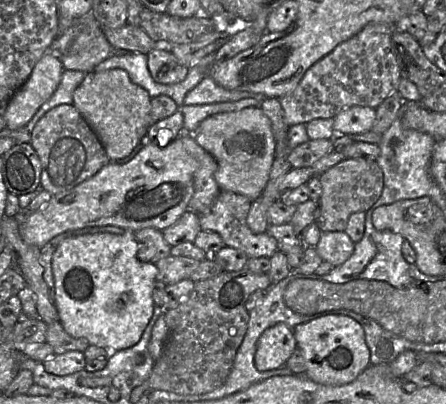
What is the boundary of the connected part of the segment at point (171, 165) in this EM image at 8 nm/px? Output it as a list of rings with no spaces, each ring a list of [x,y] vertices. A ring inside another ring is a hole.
[[[182,136],[165,147],[148,142],[130,161],[124,164],[110,162],[74,188],[52,195],[37,211],[21,209],[15,216],[19,232],[27,244],[41,249],[55,236],[85,227],[118,226],[131,231],[144,228],[162,231],[188,209],[197,169],[198,162],[184,148]]]

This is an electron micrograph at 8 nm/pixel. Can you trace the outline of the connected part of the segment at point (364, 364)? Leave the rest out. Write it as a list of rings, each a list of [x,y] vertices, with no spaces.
[[[328,314],[293,328],[297,347],[305,362],[305,375],[316,383],[344,385],[354,381],[370,366],[370,350],[362,326],[355,319],[338,314]]]

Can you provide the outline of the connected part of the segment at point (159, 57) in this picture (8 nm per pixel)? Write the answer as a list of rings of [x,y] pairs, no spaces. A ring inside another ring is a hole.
[[[156,45],[147,54],[147,67],[154,81],[166,85],[183,81],[189,71],[171,53],[170,46],[164,45]]]

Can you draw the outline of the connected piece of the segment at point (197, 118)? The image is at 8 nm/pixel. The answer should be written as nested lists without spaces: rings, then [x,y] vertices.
[[[245,98],[233,102],[183,105],[179,108],[183,115],[183,131],[186,133],[194,133],[199,124],[211,115],[238,111],[249,107],[259,107],[260,102],[255,98]]]

